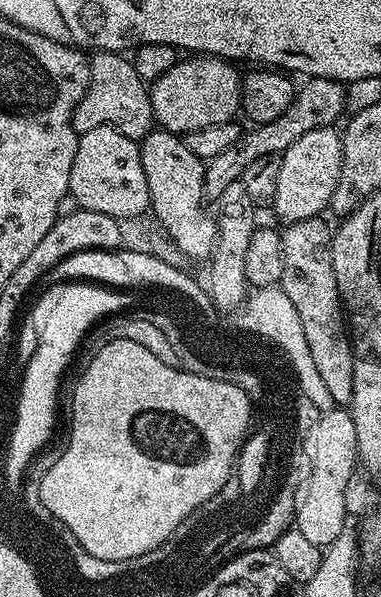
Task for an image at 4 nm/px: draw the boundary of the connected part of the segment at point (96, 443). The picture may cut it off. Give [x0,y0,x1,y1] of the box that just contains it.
[43,340,247,560]

